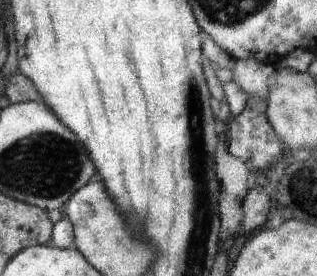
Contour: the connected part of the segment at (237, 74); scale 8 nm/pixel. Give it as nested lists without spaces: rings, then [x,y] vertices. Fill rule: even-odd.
[[[254,59],[234,60],[232,81],[238,86],[245,98],[250,95],[266,100],[270,94],[266,86],[266,78],[276,71],[272,65],[262,64]]]

